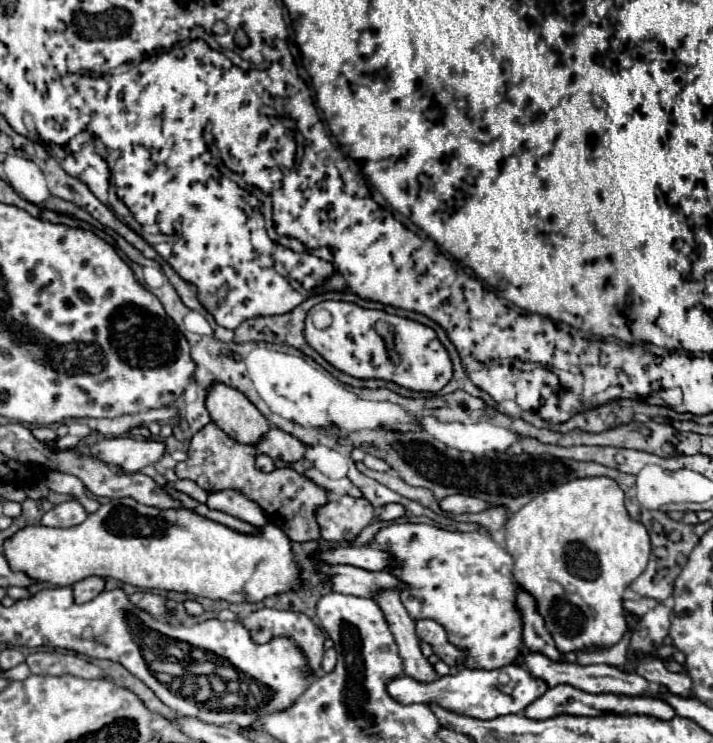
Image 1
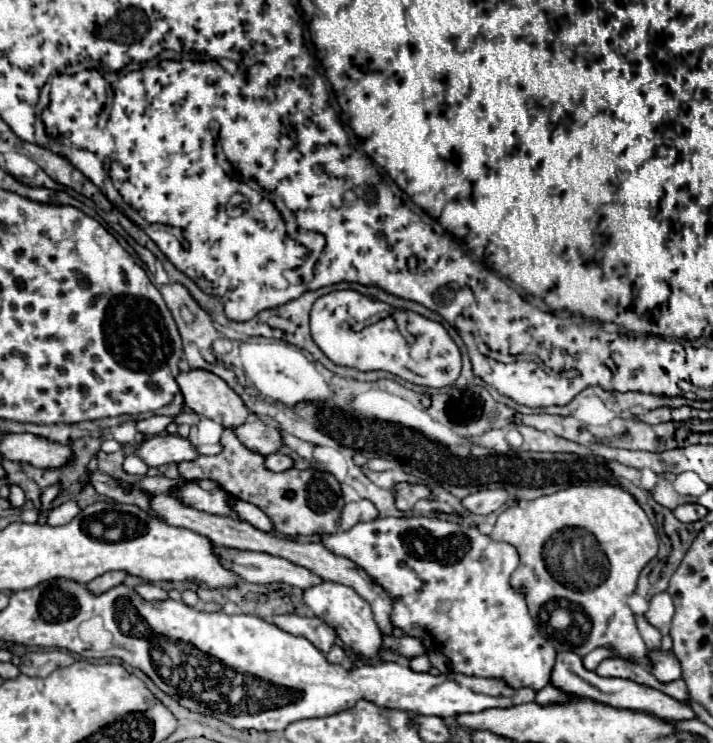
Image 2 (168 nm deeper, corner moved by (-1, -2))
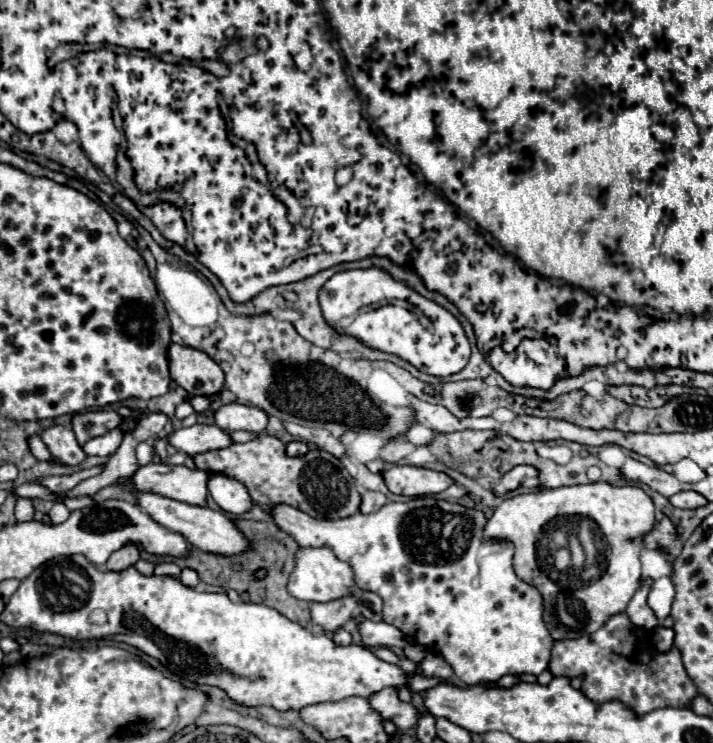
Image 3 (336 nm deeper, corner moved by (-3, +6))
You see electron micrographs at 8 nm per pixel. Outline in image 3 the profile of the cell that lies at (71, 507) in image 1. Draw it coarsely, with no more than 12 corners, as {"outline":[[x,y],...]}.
{"outline":[[56,502],[48,516],[54,524],[68,520],[70,510]]}

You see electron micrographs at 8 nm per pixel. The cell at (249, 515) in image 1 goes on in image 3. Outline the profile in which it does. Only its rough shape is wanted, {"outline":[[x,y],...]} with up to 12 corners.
{"outline":[[146,464],[128,478],[152,492],[208,506],[208,473]]}

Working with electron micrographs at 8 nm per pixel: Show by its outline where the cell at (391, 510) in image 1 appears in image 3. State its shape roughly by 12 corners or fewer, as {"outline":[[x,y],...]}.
{"outline":[[390,466],[390,492],[412,498],[440,494],[448,474],[418,466]]}

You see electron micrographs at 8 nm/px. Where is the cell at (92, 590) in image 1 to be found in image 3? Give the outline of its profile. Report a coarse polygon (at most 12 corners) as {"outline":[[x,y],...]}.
{"outline":[[128,542],[108,558],[108,570],[124,570],[140,558],[140,546]]}

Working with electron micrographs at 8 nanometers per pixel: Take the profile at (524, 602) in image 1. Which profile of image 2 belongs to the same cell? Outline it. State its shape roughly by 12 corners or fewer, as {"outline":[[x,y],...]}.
{"outline":[[558,652],[552,684],[596,702],[664,720],[694,710],[660,690],[600,678],[574,652]]}

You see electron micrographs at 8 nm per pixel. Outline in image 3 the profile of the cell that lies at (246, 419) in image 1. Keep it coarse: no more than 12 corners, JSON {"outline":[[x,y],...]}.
{"outline":[[168,346],[170,378],[192,396],[222,392],[224,372],[196,348]]}

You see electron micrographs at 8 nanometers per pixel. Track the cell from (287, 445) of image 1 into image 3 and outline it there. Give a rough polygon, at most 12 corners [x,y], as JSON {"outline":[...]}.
{"outline":[[238,404],[214,412],[216,426],[228,432],[262,434],[268,416],[260,408]]}

